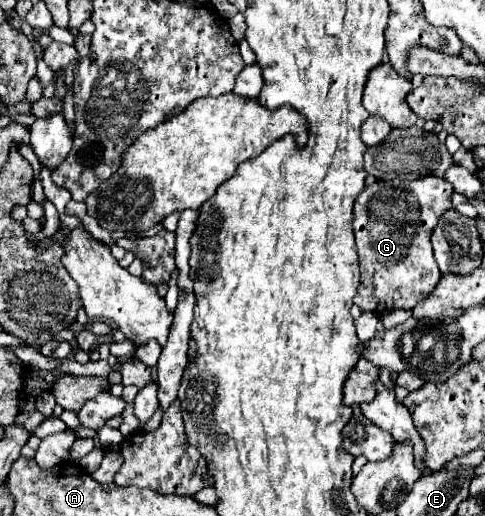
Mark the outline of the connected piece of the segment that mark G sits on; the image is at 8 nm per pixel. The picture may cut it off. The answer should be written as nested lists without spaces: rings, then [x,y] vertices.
[[[423,175],[413,181],[393,179],[393,181],[377,181],[359,193],[355,201],[355,217],[353,217],[353,229],[355,229],[355,241],[359,251],[359,265],[361,265],[361,283],[359,291],[353,299],[355,305],[359,305],[363,311],[373,313],[385,313],[391,309],[413,309],[419,301],[423,301],[439,283],[439,267],[435,265],[433,249],[431,249],[431,233],[439,221],[439,217],[449,211],[451,205],[453,187],[449,181]]]

